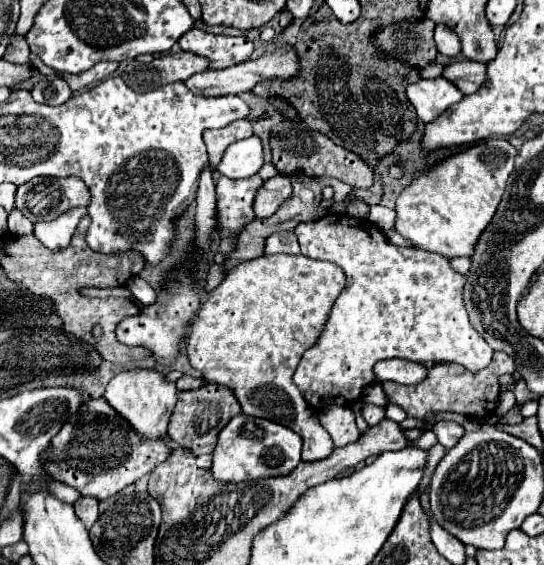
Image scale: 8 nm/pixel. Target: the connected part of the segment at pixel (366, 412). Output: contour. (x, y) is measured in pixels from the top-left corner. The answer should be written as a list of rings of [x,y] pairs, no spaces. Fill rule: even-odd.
[[[364,404],[362,408],[362,416],[368,424],[378,424],[382,422],[382,418],[386,418],[386,410],[382,406],[374,406],[374,404]]]

